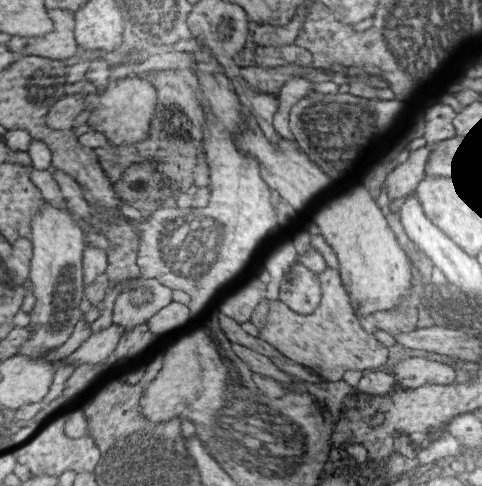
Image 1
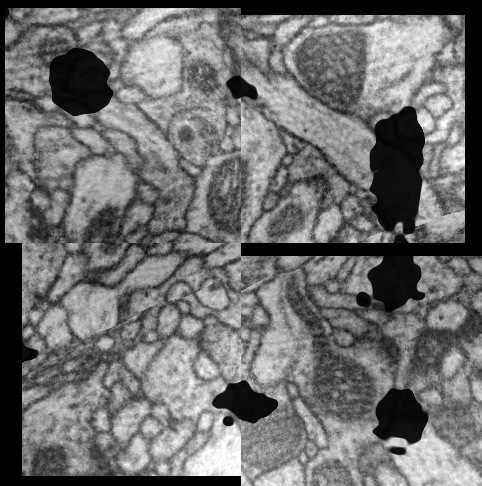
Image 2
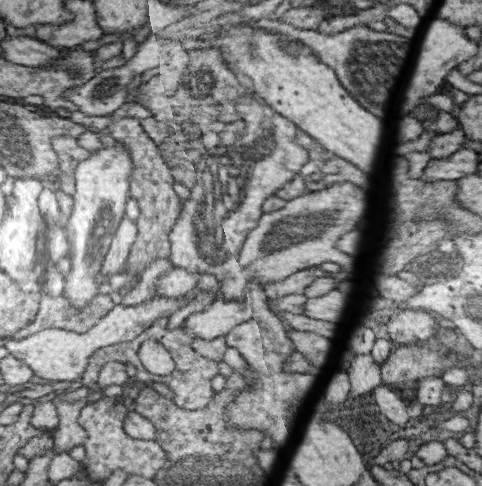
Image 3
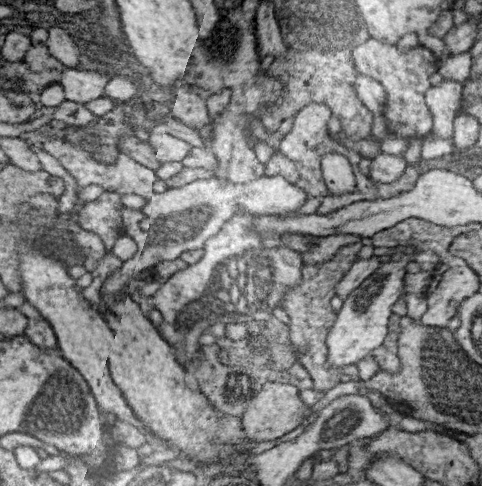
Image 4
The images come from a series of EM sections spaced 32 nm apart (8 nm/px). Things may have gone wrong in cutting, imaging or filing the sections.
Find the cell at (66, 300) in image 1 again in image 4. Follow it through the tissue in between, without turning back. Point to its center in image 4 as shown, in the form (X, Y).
(359, 330)

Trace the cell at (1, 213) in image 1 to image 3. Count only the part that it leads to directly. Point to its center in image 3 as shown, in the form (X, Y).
(70, 152)

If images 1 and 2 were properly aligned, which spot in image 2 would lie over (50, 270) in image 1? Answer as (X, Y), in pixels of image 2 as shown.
(86, 217)

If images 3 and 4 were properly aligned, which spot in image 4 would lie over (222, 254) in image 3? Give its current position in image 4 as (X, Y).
(250, 253)

